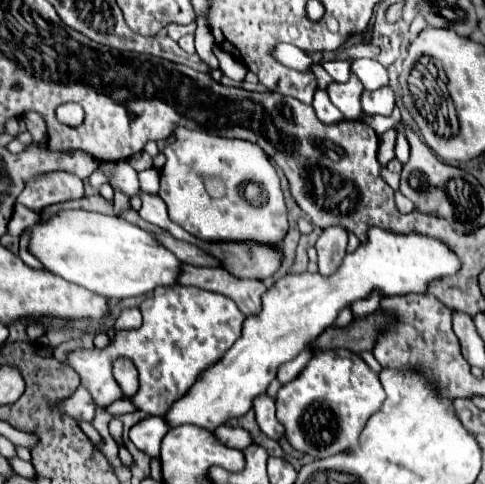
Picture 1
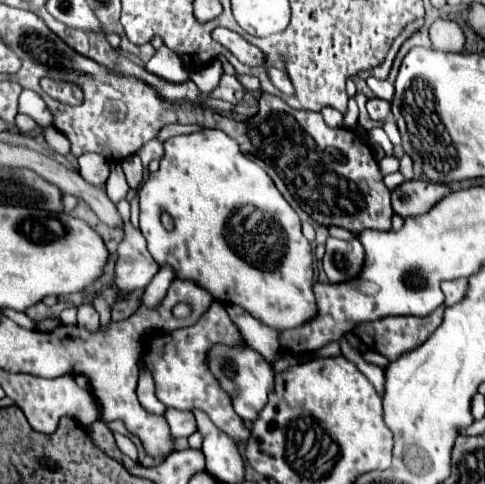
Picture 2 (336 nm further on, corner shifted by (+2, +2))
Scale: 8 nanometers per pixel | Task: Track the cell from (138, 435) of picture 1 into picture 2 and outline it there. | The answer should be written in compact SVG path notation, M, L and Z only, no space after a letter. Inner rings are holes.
M166 410L166 420L170 424L170 434L172 436L190 436L196 432L196 420L192 412L182 412L182 410Z

